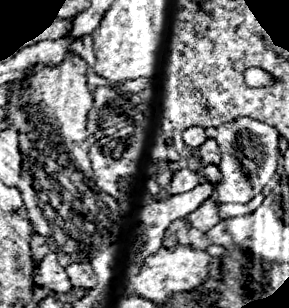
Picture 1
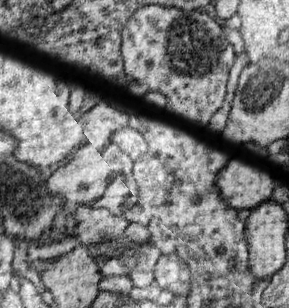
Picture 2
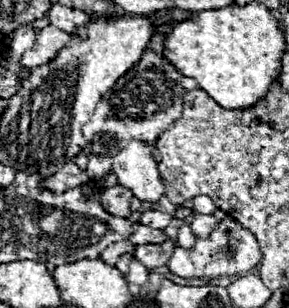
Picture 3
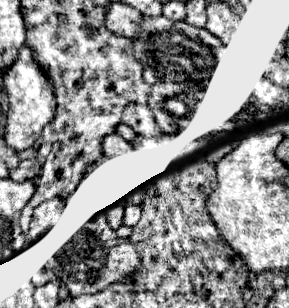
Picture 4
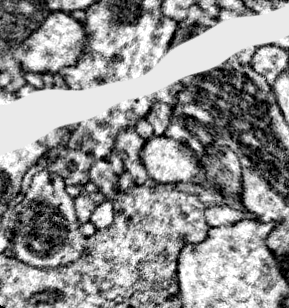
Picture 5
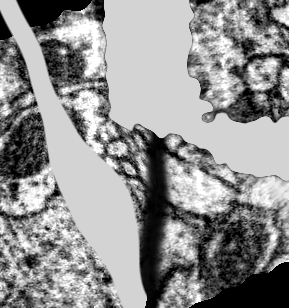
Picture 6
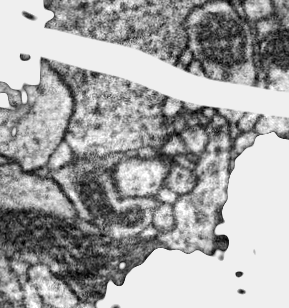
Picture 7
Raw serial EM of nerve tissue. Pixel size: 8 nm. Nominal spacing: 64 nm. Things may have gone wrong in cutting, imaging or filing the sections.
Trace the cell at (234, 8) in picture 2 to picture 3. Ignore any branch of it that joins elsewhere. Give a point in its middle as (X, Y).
(248, 293)

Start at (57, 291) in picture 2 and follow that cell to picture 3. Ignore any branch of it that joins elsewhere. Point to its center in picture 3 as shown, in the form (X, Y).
(49, 39)

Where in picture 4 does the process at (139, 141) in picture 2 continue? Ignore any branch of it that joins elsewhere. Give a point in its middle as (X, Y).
(140, 118)

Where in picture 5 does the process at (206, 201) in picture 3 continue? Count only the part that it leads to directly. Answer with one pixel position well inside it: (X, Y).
(102, 216)

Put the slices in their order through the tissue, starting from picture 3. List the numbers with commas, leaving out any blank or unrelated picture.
3, 1, 7, 5, 4, 6, 2

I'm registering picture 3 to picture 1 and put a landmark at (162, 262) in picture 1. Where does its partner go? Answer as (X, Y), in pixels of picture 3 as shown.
(92, 267)

